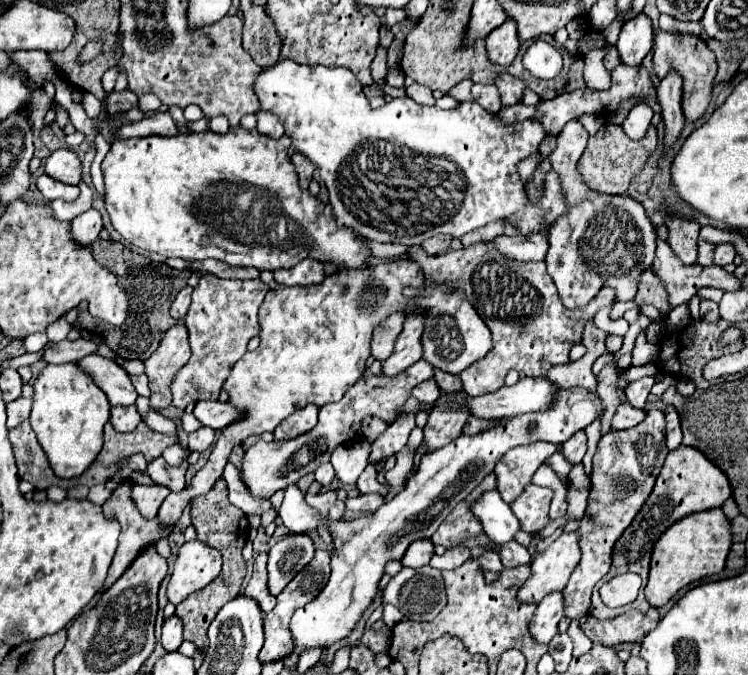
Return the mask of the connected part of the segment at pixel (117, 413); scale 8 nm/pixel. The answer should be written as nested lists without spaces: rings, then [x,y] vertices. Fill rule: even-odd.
[[[135,405],[111,409],[111,423],[113,423],[115,431],[135,431],[139,421],[141,421],[141,415]]]

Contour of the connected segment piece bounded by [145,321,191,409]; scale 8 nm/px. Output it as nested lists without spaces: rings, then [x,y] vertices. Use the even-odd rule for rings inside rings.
[[[177,321],[161,339],[157,351],[145,361],[145,373],[149,377],[151,389],[151,407],[163,409],[171,403],[169,385],[175,373],[189,361],[189,341],[187,327],[183,321]]]

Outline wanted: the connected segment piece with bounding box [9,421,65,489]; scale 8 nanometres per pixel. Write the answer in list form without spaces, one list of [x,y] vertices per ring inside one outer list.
[[[23,421],[19,427],[9,431],[9,441],[15,453],[19,479],[35,483],[35,489],[47,489],[49,485],[59,485],[65,479],[59,479],[49,465],[49,459],[39,445],[35,431],[29,421]]]

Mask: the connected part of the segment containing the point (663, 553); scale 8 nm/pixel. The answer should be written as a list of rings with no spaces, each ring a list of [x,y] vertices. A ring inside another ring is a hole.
[[[713,507],[711,511],[699,511],[695,515],[687,515],[687,519],[679,519],[679,523],[673,523],[655,541],[651,553],[649,583],[645,587],[647,601],[655,607],[661,607],[681,587],[687,587],[707,575],[719,573],[725,567],[731,545],[731,519],[727,519],[721,507]]]

